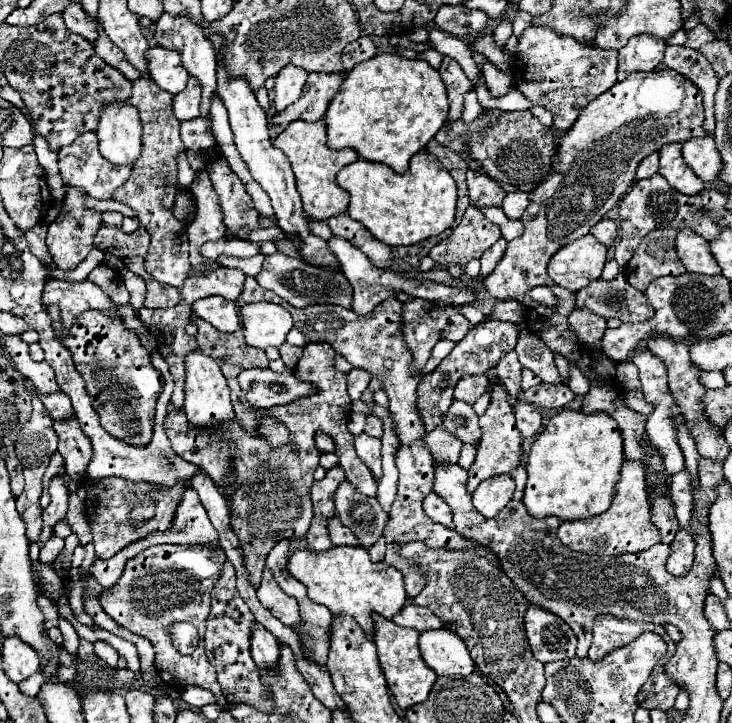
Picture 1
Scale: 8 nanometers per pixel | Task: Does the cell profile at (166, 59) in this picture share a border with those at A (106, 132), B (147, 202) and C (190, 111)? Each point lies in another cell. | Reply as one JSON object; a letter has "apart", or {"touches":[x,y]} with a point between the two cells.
{"A":"apart","B":{"touches":[159,87]},"C":{"touches":[183,89]}}

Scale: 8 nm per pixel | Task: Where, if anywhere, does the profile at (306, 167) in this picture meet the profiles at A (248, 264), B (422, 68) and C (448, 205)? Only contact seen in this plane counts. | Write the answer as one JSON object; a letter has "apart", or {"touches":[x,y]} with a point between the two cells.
{"A":"apart","B":{"touches":[337,149]},"C":{"touches":[341,187]}}

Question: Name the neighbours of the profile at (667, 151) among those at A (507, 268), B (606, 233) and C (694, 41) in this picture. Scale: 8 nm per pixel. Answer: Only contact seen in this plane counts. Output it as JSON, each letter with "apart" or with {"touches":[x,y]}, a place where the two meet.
{"A":{"touches":[669,143]},"B":"apart","C":"apart"}

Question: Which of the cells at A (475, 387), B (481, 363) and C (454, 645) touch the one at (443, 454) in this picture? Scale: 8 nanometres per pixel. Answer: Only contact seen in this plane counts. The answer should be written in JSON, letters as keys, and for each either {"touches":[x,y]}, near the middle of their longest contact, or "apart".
{"A":"apart","B":{"touches":[434,428]},"C":"apart"}

